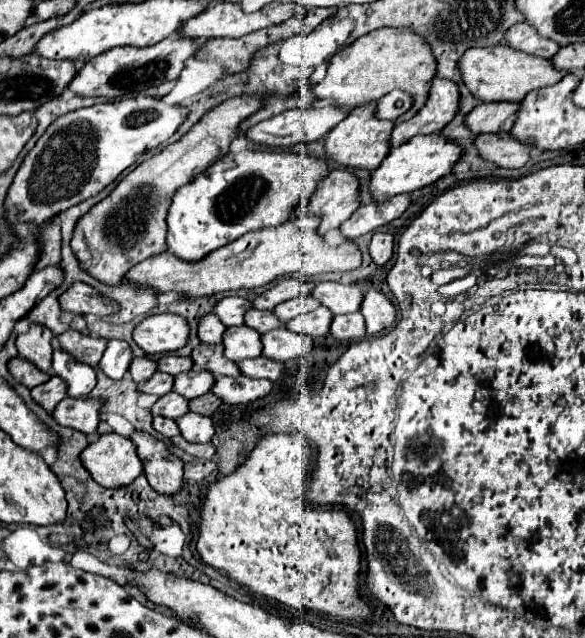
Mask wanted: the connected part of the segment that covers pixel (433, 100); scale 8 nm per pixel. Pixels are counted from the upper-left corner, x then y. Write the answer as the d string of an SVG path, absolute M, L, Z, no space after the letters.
M435 77L425 107L409 121L399 123L391 135L391 147L399 147L415 135L441 131L459 111L459 87L449 79Z

